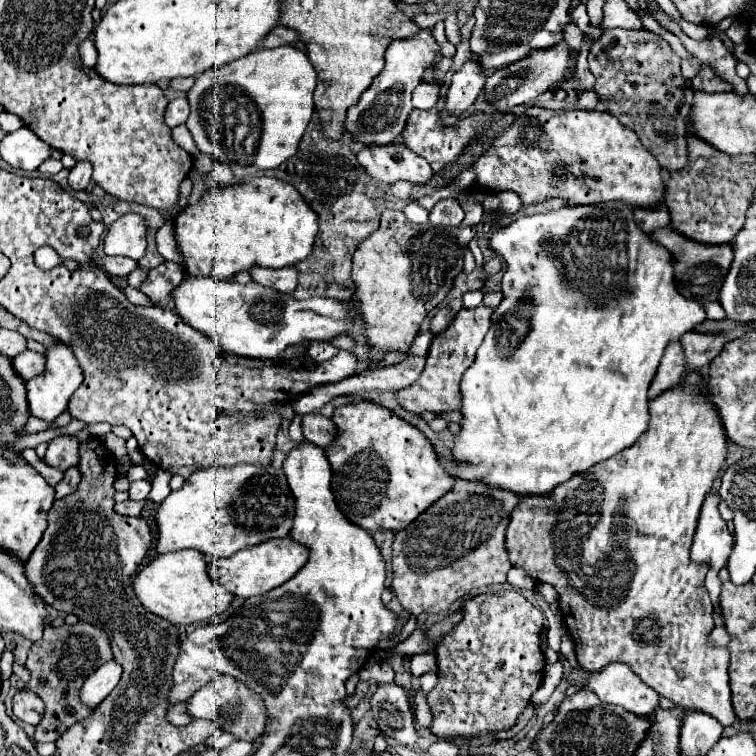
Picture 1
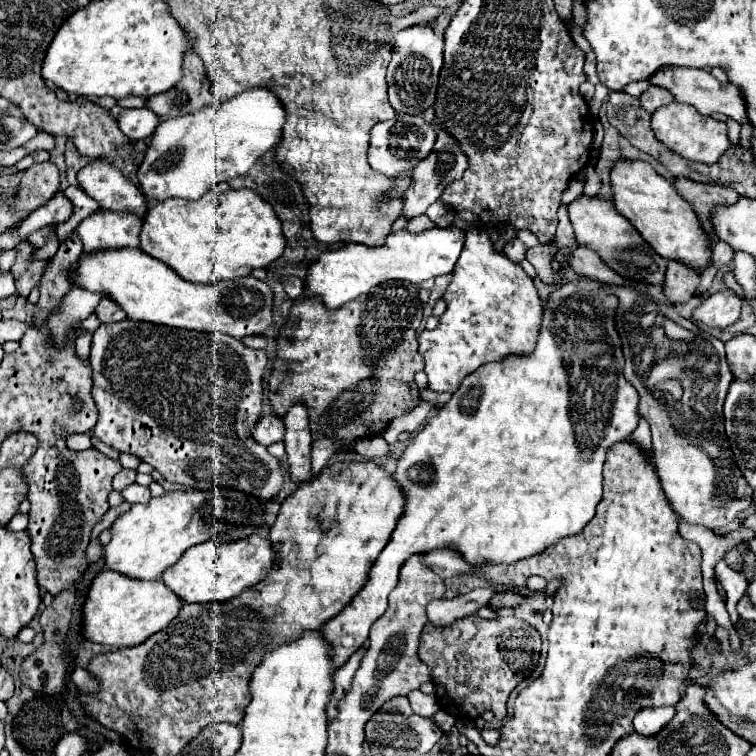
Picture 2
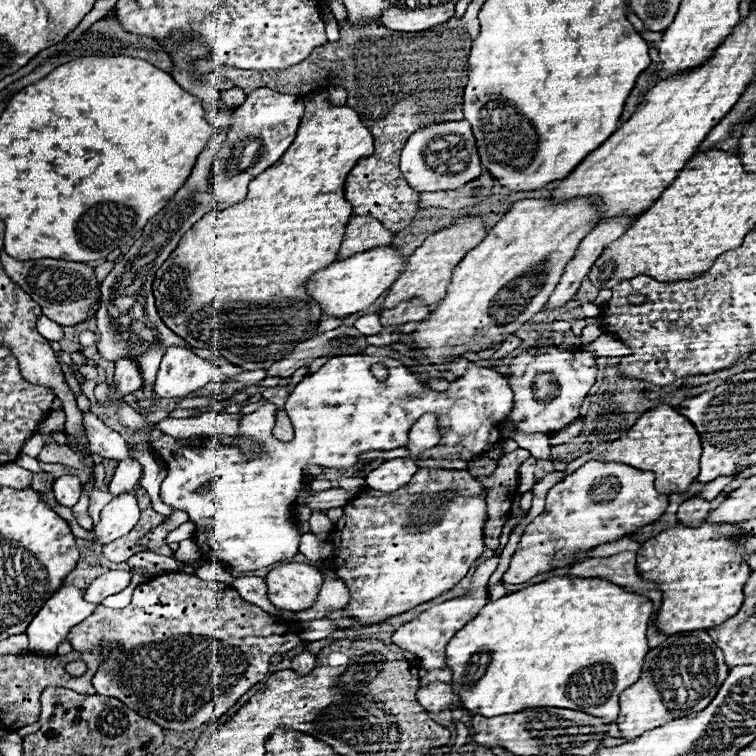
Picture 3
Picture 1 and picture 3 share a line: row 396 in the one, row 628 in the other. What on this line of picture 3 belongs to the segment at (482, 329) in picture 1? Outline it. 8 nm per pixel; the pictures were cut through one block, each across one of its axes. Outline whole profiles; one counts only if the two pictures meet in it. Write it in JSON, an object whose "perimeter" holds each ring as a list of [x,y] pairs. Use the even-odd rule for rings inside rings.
{"perimeter":[[[498,556],[486,560],[484,564],[480,564],[472,576],[472,586],[470,590],[454,600],[448,600],[444,604],[438,604],[426,612],[422,612],[418,618],[414,618],[408,624],[402,624],[396,632],[394,632],[394,644],[398,644],[400,648],[416,654],[422,660],[422,666],[426,670],[434,670],[434,668],[448,668],[446,666],[446,644],[452,640],[452,636],[464,626],[468,624],[484,604],[488,604],[488,592],[486,592],[486,584],[490,574],[496,570],[498,566]]]}

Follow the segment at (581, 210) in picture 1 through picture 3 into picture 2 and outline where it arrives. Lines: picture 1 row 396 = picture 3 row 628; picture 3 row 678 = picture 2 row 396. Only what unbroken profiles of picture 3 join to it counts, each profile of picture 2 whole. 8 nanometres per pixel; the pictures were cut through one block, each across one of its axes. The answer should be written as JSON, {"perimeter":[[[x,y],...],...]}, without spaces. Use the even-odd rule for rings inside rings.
{"perimeter":[[[570,274],[564,280],[564,284],[560,284],[558,288],[554,288],[552,296],[544,304],[544,322],[542,322],[542,330],[540,330],[540,340],[536,344],[536,352],[532,356],[510,356],[504,362],[492,362],[492,364],[480,366],[476,372],[472,372],[460,384],[460,388],[456,390],[456,394],[452,394],[452,398],[424,426],[424,430],[406,446],[406,450],[398,458],[396,472],[392,476],[396,480],[396,484],[400,486],[400,490],[402,490],[402,494],[406,498],[406,504],[404,504],[404,512],[398,518],[398,524],[396,524],[396,528],[394,528],[394,532],[390,536],[390,542],[386,544],[386,548],[380,552],[380,556],[372,564],[370,574],[368,574],[368,582],[352,598],[352,602],[348,604],[348,608],[344,608],[344,612],[340,612],[338,616],[334,616],[332,620],[328,620],[320,628],[324,640],[328,644],[332,644],[330,656],[332,656],[332,666],[334,668],[344,666],[344,662],[364,644],[364,640],[368,638],[368,630],[370,630],[372,622],[376,618],[380,618],[380,614],[386,610],[386,606],[388,606],[388,594],[396,588],[396,584],[398,584],[398,572],[400,572],[402,564],[410,556],[414,556],[418,552],[430,552],[434,548],[450,548],[450,550],[456,550],[472,566],[484,566],[484,562],[514,564],[518,560],[526,560],[526,558],[530,558],[530,556],[534,556],[538,552],[544,552],[544,548],[552,546],[560,538],[576,536],[592,520],[596,504],[600,502],[600,496],[602,496],[602,464],[604,464],[606,450],[612,444],[624,440],[638,426],[638,420],[640,420],[640,416],[636,412],[638,392],[632,388],[632,384],[628,384],[624,380],[624,374],[622,374],[624,356],[622,356],[622,348],[620,348],[620,338],[618,338],[618,332],[616,332],[616,326],[614,326],[616,306],[618,306],[616,296],[604,292],[600,282],[594,282],[594,280],[588,280],[588,278],[578,278],[578,276]]]}

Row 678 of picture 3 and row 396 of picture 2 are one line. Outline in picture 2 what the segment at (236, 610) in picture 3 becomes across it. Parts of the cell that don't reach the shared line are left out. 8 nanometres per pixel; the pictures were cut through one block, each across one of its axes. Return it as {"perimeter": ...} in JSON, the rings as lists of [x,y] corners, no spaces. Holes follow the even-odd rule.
{"perimeter":[[[124,320],[116,324],[100,324],[92,338],[90,362],[94,370],[92,398],[98,408],[94,434],[100,440],[116,446],[118,452],[134,454],[138,460],[152,464],[168,482],[194,490],[210,490],[216,486],[236,488],[262,500],[262,504],[278,496],[284,484],[280,462],[270,456],[264,446],[252,440],[252,424],[260,418],[262,408],[262,376],[266,370],[264,350],[252,350],[238,338],[226,334],[190,332]],[[138,400],[148,400],[148,414],[142,412]]]}

